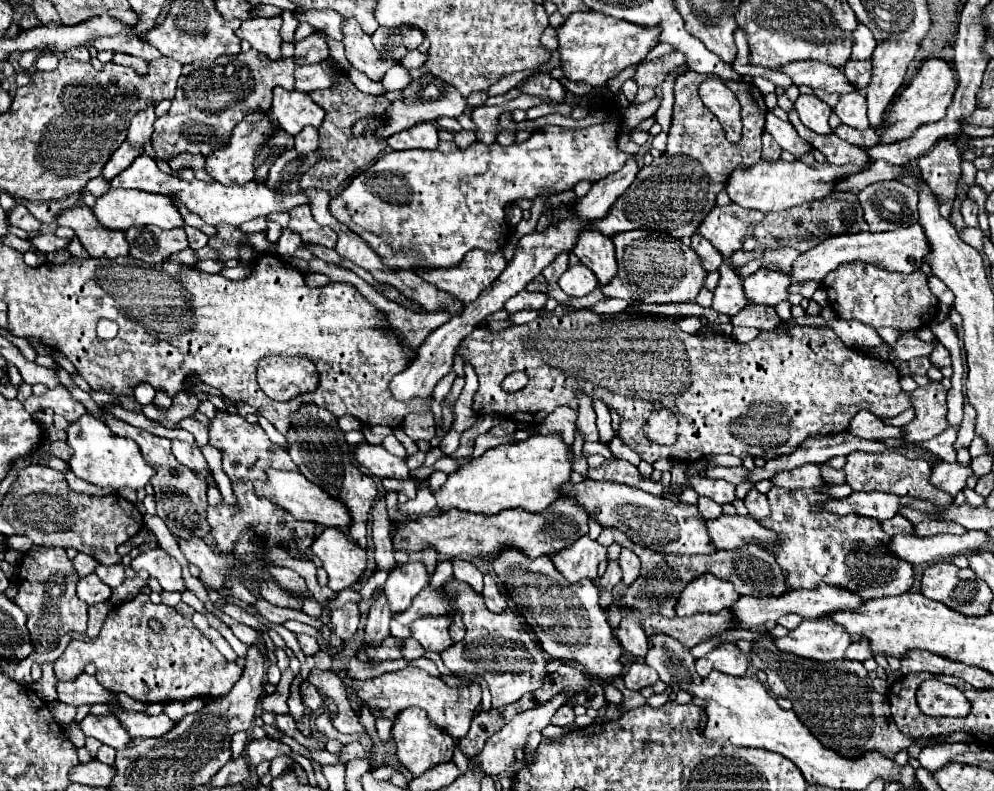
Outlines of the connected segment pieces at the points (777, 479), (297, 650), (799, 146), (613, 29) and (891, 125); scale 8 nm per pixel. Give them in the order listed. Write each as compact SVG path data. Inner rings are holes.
M807 464L801 468L795 468L791 472L781 472L771 478L775 486L787 488L787 490L799 490L799 488L817 488L823 486L825 480L821 476L821 468L817 464Z
M269 622L266 626L268 627L268 629L273 629L277 631L277 633L285 641L287 647L289 647L295 653L301 664L304 664L306 662L306 656L301 650L298 640L296 638L296 634L294 632L286 629L282 624L274 624Z
M771 112L767 114L767 124L765 124L765 130L777 140L777 144L791 152L795 158L801 158L805 156L807 152L811 152L811 144L807 144L799 134L797 130L793 128L791 122L785 122L785 120L779 120L777 116L773 116Z
M575 12L557 28L557 40L557 52L561 56L561 70L565 78L571 82L603 86L623 68L645 58L645 54L657 44L657 30L641 30L641 26L633 26L631 22L621 22L593 12Z
M941 58L925 60L917 76L911 80L911 84L899 94L899 98L889 108L885 130L881 132L879 142L897 142L901 138L909 138L913 130L917 130L917 126L945 118L945 110L951 106L955 90L957 90L957 78L955 78L955 70L951 68L951 64Z

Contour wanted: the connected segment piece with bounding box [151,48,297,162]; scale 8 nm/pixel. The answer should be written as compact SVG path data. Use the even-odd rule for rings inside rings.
M257 50L239 52L237 56L219 56L215 60L197 60L183 66L177 82L177 94L171 110L155 120L155 132L151 136L153 150L159 160L169 162L177 154L201 154L211 156L215 150L225 146L231 132L245 114L271 108L271 90L281 86L285 90L295 88L295 58L269 60Z

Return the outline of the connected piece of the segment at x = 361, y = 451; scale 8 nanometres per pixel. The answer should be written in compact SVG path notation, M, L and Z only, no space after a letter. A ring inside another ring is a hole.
M363 442L363 444L359 444L355 448L355 460L361 466L365 466L373 476L397 478L397 480L413 480L405 458L389 454L383 446L371 446L371 444Z

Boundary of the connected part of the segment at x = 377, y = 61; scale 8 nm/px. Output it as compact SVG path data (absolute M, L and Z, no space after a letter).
M343 18L341 30L343 30L345 56L351 62L351 66L357 68L359 72L367 74L371 80L379 82L393 64L387 64L385 60L381 60L369 34L363 32L363 28L359 26L359 22L355 18Z

